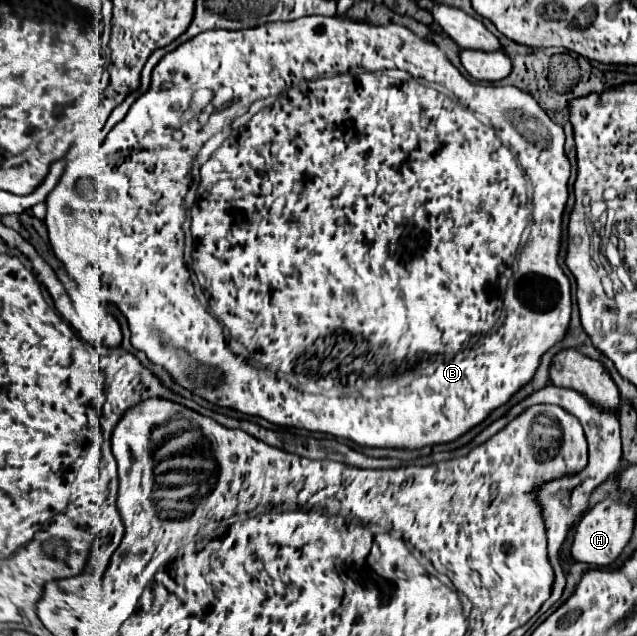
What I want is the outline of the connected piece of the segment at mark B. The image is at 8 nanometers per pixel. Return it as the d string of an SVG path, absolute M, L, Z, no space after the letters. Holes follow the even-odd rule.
M304 16L304 18L302 18L302 20L293 20L293 21L286 21L286 22L284 22L284 21L278 21L278 22L269 22L269 23L265 23L265 24L262 24L262 26L256 26L256 28L248 28L248 30L208 30L208 32L202 32L202 34L198 34L198 36L194 36L194 38L192 38L192 40L188 40L188 42L184 42L184 44L180 44L180 46L178 46L178 48L176 48L176 50L174 50L174 52L170 52L170 54L166 54L166 56L164 56L164 58L162 58L162 60L160 60L160 62L158 62L158 66L156 66L156 68L154 68L154 70L152 70L152 72L154 72L154 74L152 74L152 76L154 76L154 78L152 78L152 82L150 82L150 88L148 88L148 90L146 90L146 92L144 92L144 94L142 94L142 96L140 96L140 98L138 98L138 100L136 100L136 102L134 102L134 104L132 104L132 108L130 108L130 112L128 112L128 114L126 114L126 118L124 118L124 120L122 120L122 122L118 122L118 124L116 124L116 126L114 126L114 128L112 128L112 130L110 130L110 132L108 132L108 136L106 136L106 140L104 140L104 144L102 144L102 146L100 146L100 150L98 150L98 152L96 152L96 154L92 154L92 156L86 156L86 158L84 158L84 156L78 156L78 158L74 158L74 160L70 160L70 162L68 162L68 164L66 164L66 170L64 170L64 174L62 174L62 178L60 178L60 182L58 182L58 184L56 184L56 188L54 188L54 190L52 190L52 192L50 192L50 196L48 196L48 198L46 198L46 206L48 206L48 212L46 212L46 218L44 218L44 222L46 222L46 228L48 228L48 238L50 238L50 244L52 244L52 250L54 250L54 254L56 254L56 256L58 256L58 260L62 260L62 264L64 264L64 266L66 266L66 270L68 270L68 274L70 274L70 276L72 276L72 278L74 278L74 280L76 280L76 282L78 282L78 286L82 286L82 288L86 288L86 290L90 290L90 292L92 292L92 294L96 294L96 298L98 298L98 300L100 300L100 302L112 302L112 304L116 304L116 306L118 306L118 308L120 308L120 312L122 312L122 314L124 314L124 316L126 316L126 318L128 318L128 326L130 326L130 332L132 332L132 338L130 338L130 340L132 340L132 346L134 346L134 348L138 348L138 350L142 350L142 352L146 352L146 356L148 356L148 358L150 358L150 360L152 360L152 362L154 362L154 364L160 364L160 366L164 366L164 368L166 368L166 370L168 370L168 372L170 372L170 374L172 374L172 378L174 378L174 380L176 380L176 382L178 382L178 384L180 384L180 386L184 386L184 388L188 388L188 390L192 390L192 392L194 392L194 394L198 394L198 396L202 396L202 398L206 398L206 400L208 400L208 402L214 402L214 404L220 404L220 406L228 406L228 408L234 408L234 410L238 410L238 412L242 412L242 414L250 414L250 416L260 416L260 418L264 418L264 420L268 420L268 422L272 422L272 424L278 424L278 426L294 426L294 428L304 428L304 430L310 430L310 432L324 432L324 434L332 434L332 436L340 436L340 438L348 438L348 440L352 440L352 442L356 442L356 444L360 444L360 446L380 446L380 448L422 448L422 446L428 446L428 444L442 444L442 442L452 442L452 440L456 440L456 438L458 438L458 436L462 436L462 434L464 434L464 432L468 432L468 430L470 430L470 428L472 428L472 426L476 426L476 424L480 424L480 422L482 422L482 420L484 420L484 418L486 418L486 416L488 416L488 414L490 414L490 412L492 412L492 410L494 410L494 408L498 408L498 406L502 406L502 404L506 404L506 402L508 402L508 400L510 400L510 396L512 396L512 394L514 394L514 392L516 392L516 390L518 390L518 388L520 388L520 386L524 386L524 384L526 384L526 382L530 382L530 380L532 380L532 376L534 376L534 372L536 372L536 368L538 368L538 362L540 362L540 356L542 356L542 354L544 354L544 352L546 352L546 350L548 350L548 348L550 348L550 346L552 346L552 344L556 344L556 342L558 342L558 340L562 340L562 336L564 336L564 334L566 334L566 328L568 328L568 322L570 322L570 306L572 306L572 302L570 302L570 282L568 282L568 278L566 278L566 274L564 274L564 272L562 272L562 268L560 268L560 266L558 266L558 250L560 250L560 224L562 224L562 212L564 212L564 206L566 206L566 200L568 200L568 176L570 176L570 162L568 162L568 158L566 158L566 154L564 154L564 130L562 130L562 128L560 128L560 126L556 126L556 124L554 124L554 122L552 122L552 120L550 120L550 118L548 118L548 116L546 116L546 112L544 112L544 110L542 110L542 108L540 108L540 106L538 106L538 104L536 104L536 100L534 100L534 98L532 98L532 96L530 96L530 94L526 94L526 92L522 92L522 90L518 90L518 88L516 88L516 86L482 86L482 84L472 84L472 82L468 82L468 80L466 80L466 78L464 78L464 76L462 76L462 74L460 74L460 72L458 72L458 70L456 70L456 68L454 68L454 66L452 66L452 64L450 64L450 62L448 62L448 60L446 60L446 58L444 58L444 56L442 56L442 54L444 54L444 52L442 52L442 50L440 50L440 48L438 48L438 46L436 46L436 44L432 44L432 42L428 42L428 40L424 40L424 38L418 38L418 36L416 36L416 34L412 34L412 32L410 32L410 30L408 30L408 28L404 28L404 26L394 26L394 24L390 24L390 26L372 26L372 24L362 24L362 22L354 22L354 20L350 20L350 18L346 18L346 16L334 16L334 18L328 18L328 16ZM384 70L404 70L404 72L406 72L406 74L410 74L410 76L408 76L408 78L406 78L406 80L394 80L394 78L390 78L390 76L386 76L386 74L384 74ZM200 86L206 86L206 88L212 88L212 90L218 90L218 88L222 88L222 86L230 86L230 88L232 88L232 90L234 90L234 106L232 106L232 108L236 108L236 114L238 114L238 116L240 116L240 114L244 114L244 112L247 112L247 113L246 113L246 114L244 114L244 115L242 115L242 116L240 116L240 117L238 117L238 118L236 118L236 119L235 119L235 120L234 120L234 121L233 121L233 123L232 123L232 125L231 125L231 127L233 127L233 128L235 128L235 129L238 129L238 128L239 128L239 127L243 127L243 126L244 126L244 128L242 128L242 130L238 130L238 132L236 132L236 134L232 134L232 136L230 136L230 138L228 138L228 140L226 140L226 142L224 142L224 144L222 144L222 143L223 143L223 141L224 141L224 140L225 140L225 135L223 135L223 133L217 133L217 134L215 134L215 135L214 135L214 136L212 136L212 134L214 134L214 132L218 132L218 130L220 130L220 128L222 128L222 124L218 124L218 122L212 122L212 124L214 124L214 126L212 126L212 124L206 124L206 126L202 126L202 124L200 124L200 122L198 122L198 118L194 118L194 120L190 120L190 122L188 122L188 124L184 124L184 126L182 126L182 124L180 124L180 114L182 114L182 110L184 110L184 108L186 108L186 106L188 106L188 102L190 102L190 98L192 98L192 94L194 94L194 90L196 90L196 88L200 88ZM200 180L202 180L202 190L204 190L204 192L202 192L202 194L200 194L200 204L199 204L199 203L197 203L197 204L195 204L195 205L194 205L194 206L193 206L193 207L192 207L192 208L191 208L191 205L192 205L192 204L194 204L194 203L195 203L195 202L196 202L196 200L197 200L197 199L198 199L198 188L199 188L199 186L200 186L200 184L199 184L199 182L200 182ZM184 208L185 208L185 209L187 209L187 210L189 210L189 209L190 209L190 208L191 208L191 209L190 209L190 210L189 210L189 214L190 214L190 218L191 218L191 223L190 223L190 222L185 222L185 223L184 223L184 221L185 221L185 220L186 220L186 218L187 218L187 215L188 215L188 211L187 211L187 210L185 210L185 209L184 209ZM530 219L532 219L532 232L530 232L530 238L528 238L528 242L526 242L526 244L524 244L524 248L522 248L522 252L520 252L520 258L518 258L518 268L516 268L516 272L514 272L514 274L512 274L512 262L514 262L514 254L516 254L516 248L518 248L518 240L520 240L520 234L522 234L522 230L524 230L524 226L526 226L526 227L527 227L527 226L528 226L528 222L530 222ZM185 224L188 224L188 226L189 226L189 224L191 224L191 232L190 232L190 231L189 231L189 229L188 229L188 228L187 228L187 229L185 229L185 230L187 230L187 232L185 232L185 250L184 250L184 240L182 240L182 238L184 238L184 226L185 226ZM184 257L185 257L185 260L186 260L186 262L187 262L187 264L188 264L188 265L189 265L189 267L190 267L190 266L191 266L191 264L192 264L192 263L193 263L193 262L194 262L194 272L196 272L196 276L198 276L198 282L200 282L200 286L202 286L202 289L201 289L201 288L200 288L200 290L199 290L199 291L197 291L197 292L195 292L195 294L194 294L194 284L192 284L192 280L190 280L190 272L188 272L188 268L186 268L186 262L184 262ZM210 314L214 314L214 316L216 316L216 318L218 318L218 320L222 320L222 322L224 322L224 326L226 326L226 328L228 328L228 330L230 330L230 336L232 336L232 338L236 338L236 340L238 340L238 342L240 342L240 344L244 344L244 346L246 346L246 348L248 348L248 356L242 356L242 354L234 354L234 352L232 352L232 350L230 350L230 346L228 346L228 340L226 340L226 338L224 338L224 332L222 332L222 328L218 328L218 320L214 320L214 316L210 316ZM280 374L292 374L292 376L294 376L294 378L296 378L296 382L294 382L294 384L292 384L292 382L288 382L288 380L284 380L284 378L282 378L282 376L280 376Z

